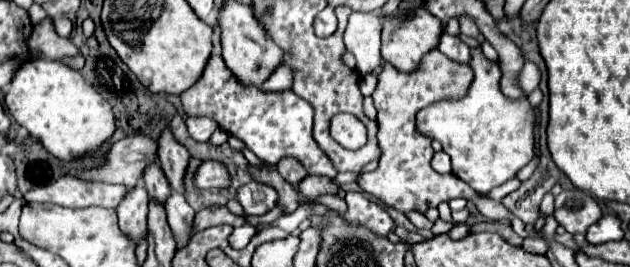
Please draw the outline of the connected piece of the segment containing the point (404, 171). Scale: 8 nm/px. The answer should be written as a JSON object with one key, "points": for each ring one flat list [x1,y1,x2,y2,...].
{"points":[[434,48,430,54,422,58,418,69,412,73,400,72,390,63,382,65,376,89,372,93,374,105,378,109,376,121,378,121,378,143,382,149,382,157,376,171,360,175,358,185,366,193,374,195,376,199,384,201,386,205,394,207,400,213,406,213,412,209,424,213,428,207,438,207,438,203,442,201,464,197,466,201,474,203,478,213,484,215,486,219,492,219,492,221,510,219,512,229,522,238,540,237,535,231,527,233,524,223,514,217,500,201,494,201,482,193,476,193,472,187,466,187,466,183,462,183,462,179,458,179,452,173,442,175,432,169,430,165,434,155,434,149,430,145,432,141,416,131,414,117,422,107,428,107,434,101,460,99,462,95,466,95,470,87,468,83,472,81,472,69,460,63,452,63,451,59,440,53,438,48]]}

